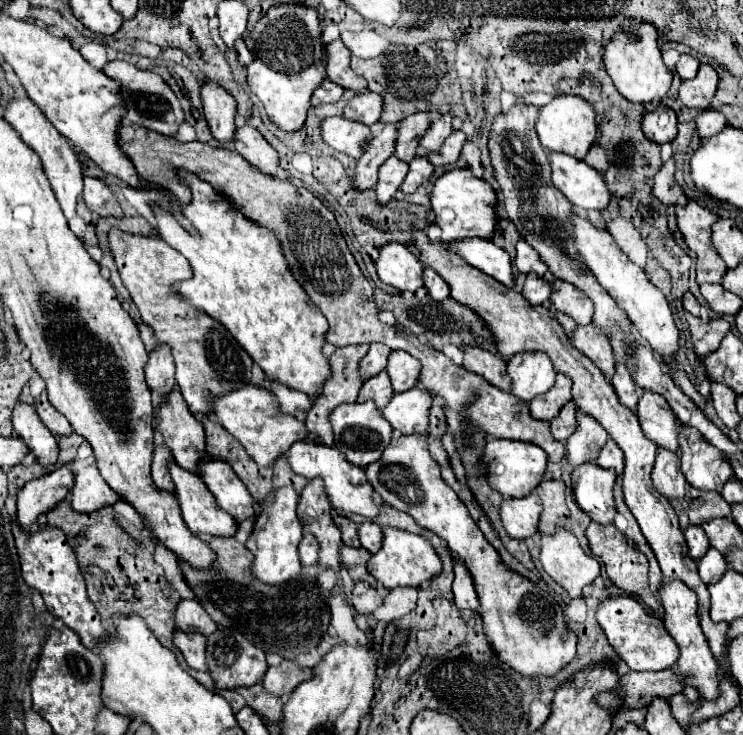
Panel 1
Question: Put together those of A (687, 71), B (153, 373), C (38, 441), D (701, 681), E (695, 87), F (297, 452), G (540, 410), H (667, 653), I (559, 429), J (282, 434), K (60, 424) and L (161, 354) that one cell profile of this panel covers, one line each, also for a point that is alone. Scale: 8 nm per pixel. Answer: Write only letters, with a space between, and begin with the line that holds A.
A
B L
C
D
E
F
G
H
I
J
K

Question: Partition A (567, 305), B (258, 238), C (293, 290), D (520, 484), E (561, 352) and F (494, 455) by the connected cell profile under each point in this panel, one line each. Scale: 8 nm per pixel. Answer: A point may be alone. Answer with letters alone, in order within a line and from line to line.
A
B C
D F
E

